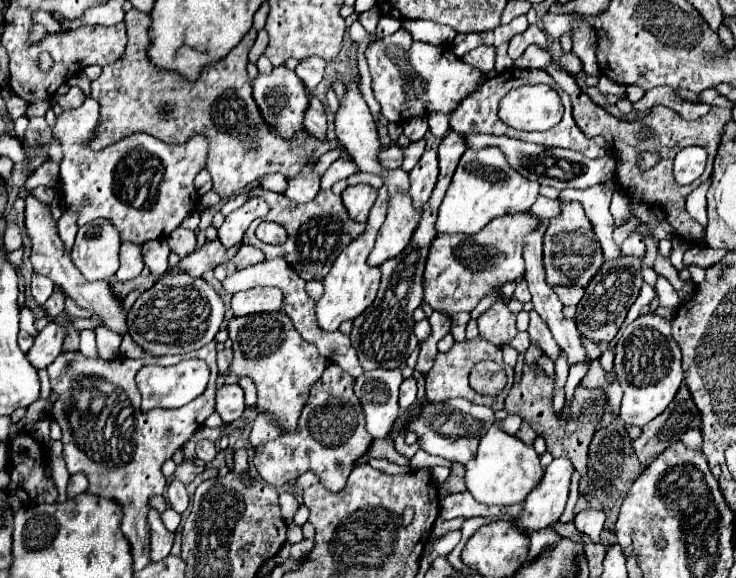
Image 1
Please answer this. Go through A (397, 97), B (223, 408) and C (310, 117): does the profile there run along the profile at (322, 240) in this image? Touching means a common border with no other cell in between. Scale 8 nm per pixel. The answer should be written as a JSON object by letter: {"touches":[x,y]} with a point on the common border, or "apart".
{"A":"apart","B":"apart","C":"apart"}

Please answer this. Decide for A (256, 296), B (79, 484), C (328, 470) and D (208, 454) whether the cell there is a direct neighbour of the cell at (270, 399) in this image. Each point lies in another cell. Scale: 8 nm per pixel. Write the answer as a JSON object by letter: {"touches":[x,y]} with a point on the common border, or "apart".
{"A":{"touches":[257,313]},"B":"apart","C":{"touches":[307,399]},"D":"apart"}

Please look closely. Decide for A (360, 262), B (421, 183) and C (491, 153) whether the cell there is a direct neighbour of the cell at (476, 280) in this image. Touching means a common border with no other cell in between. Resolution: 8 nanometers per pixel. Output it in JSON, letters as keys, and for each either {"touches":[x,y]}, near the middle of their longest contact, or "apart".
{"A":"apart","B":"apart","C":{"touches":[485,225]}}

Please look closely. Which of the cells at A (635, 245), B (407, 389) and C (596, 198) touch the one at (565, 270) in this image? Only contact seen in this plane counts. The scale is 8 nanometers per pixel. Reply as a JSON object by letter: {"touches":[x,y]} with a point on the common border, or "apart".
{"A":"apart","B":"apart","C":{"touches":[590,223]}}

